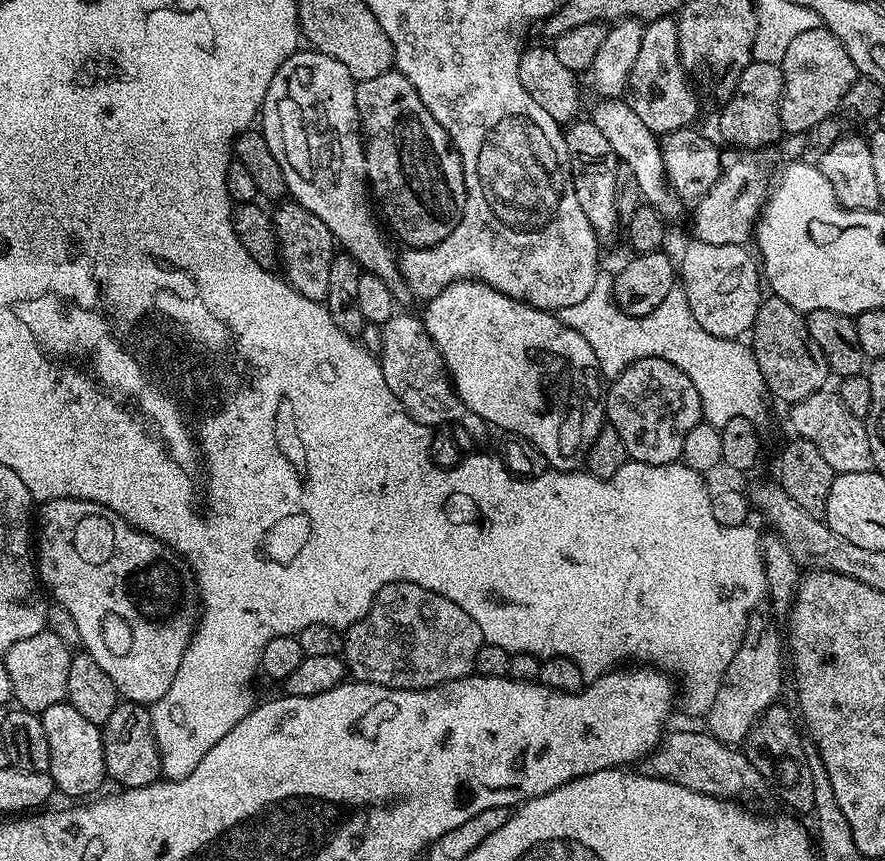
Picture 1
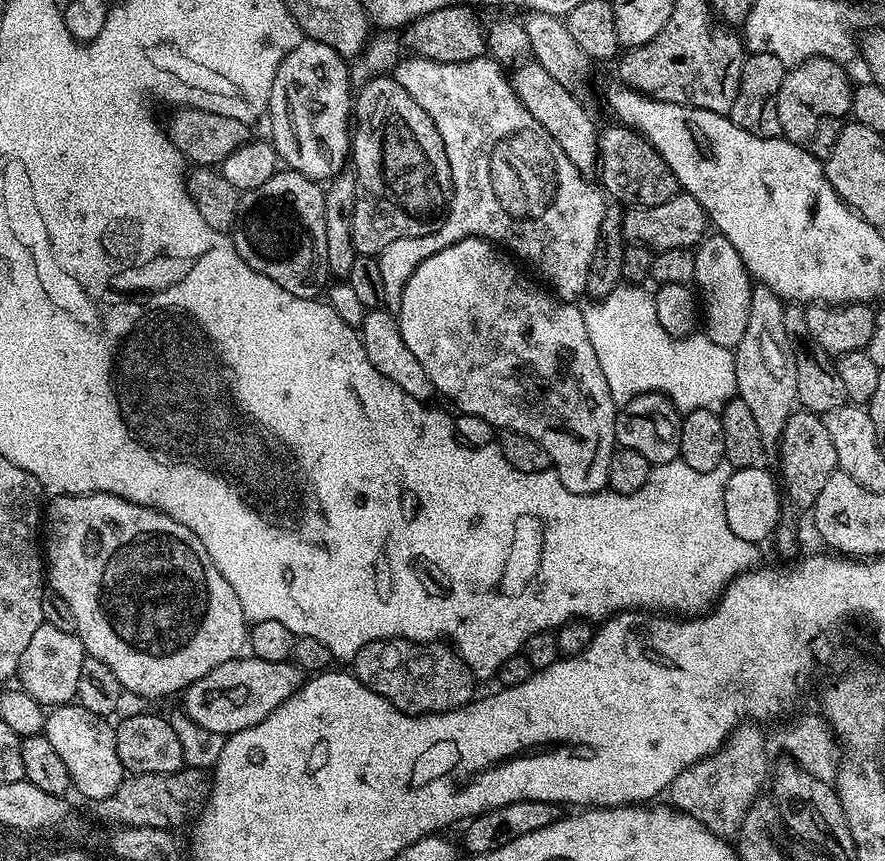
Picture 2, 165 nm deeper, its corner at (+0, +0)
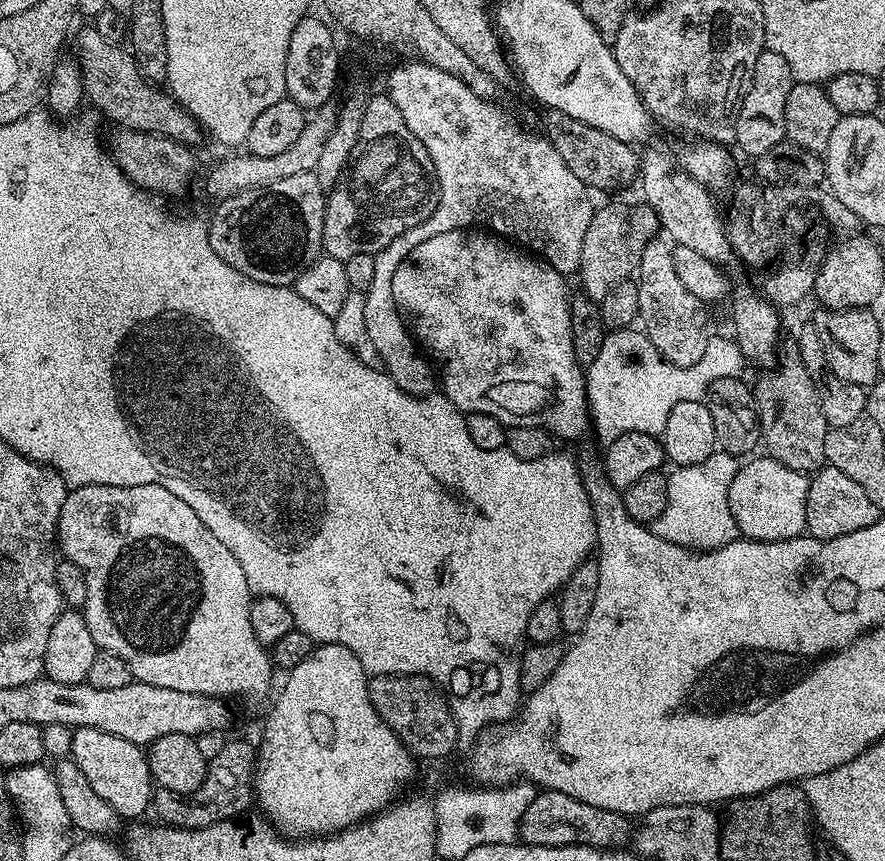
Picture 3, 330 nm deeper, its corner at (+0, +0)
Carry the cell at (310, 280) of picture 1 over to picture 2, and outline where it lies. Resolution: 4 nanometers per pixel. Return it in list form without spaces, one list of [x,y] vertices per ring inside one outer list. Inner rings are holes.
[[[291,170],[273,171],[268,181],[262,186],[254,186],[254,190],[242,192],[236,211],[236,220],[232,223],[230,235],[232,244],[238,250],[242,262],[258,274],[270,278],[270,282],[278,282],[282,290],[307,300],[317,299],[330,283],[326,266],[326,206],[324,205],[324,188],[308,176]]]

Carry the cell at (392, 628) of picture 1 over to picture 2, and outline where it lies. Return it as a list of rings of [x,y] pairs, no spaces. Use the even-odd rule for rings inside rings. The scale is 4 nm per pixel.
[[[403,638],[371,640],[358,650],[350,668],[362,686],[374,690],[374,694],[386,698],[395,708],[411,716],[449,712],[472,703],[477,695],[478,681],[468,669],[468,663],[457,654],[455,647],[444,642],[417,642]]]

